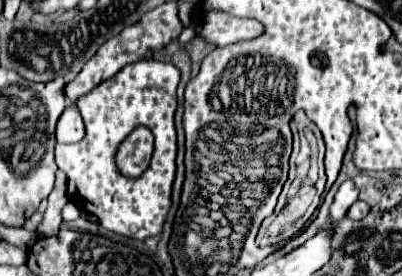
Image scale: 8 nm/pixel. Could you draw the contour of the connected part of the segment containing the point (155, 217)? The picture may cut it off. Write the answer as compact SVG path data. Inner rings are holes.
M137 61L133 65L125 65L117 75L103 81L95 89L91 89L87 95L83 95L77 103L77 109L85 121L85 137L79 143L73 145L57 145L55 147L55 163L59 169L63 169L69 177L67 181L67 193L69 201L79 205L83 211L95 215L101 223L101 227L125 235L131 239L147 239L153 235L161 235L163 223L167 219L167 213L171 209L171 187L175 181L175 157L177 157L177 133L173 115L177 109L177 83L179 83L179 69L171 63L161 61ZM135 127L147 127L155 135L155 153L151 159L151 167L139 177L139 179L121 179L121 173L117 165L113 163L113 155L117 153L119 145L125 141L125 137Z

